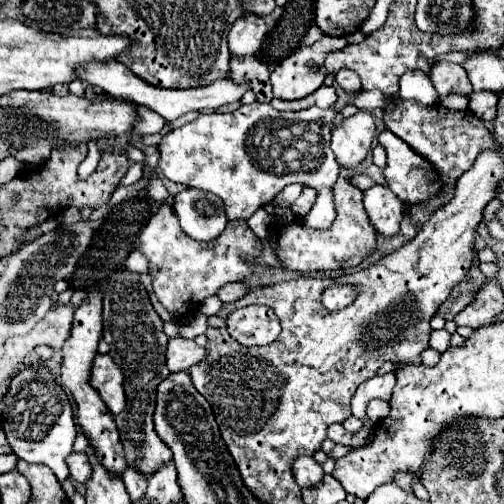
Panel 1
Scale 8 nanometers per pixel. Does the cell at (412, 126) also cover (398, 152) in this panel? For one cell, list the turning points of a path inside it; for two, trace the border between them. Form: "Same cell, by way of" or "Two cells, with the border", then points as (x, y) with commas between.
Two cells, with the border (385, 129), (388, 129), (398, 138), (404, 140), (416, 154), (427, 160), (432, 165), (433, 172)

